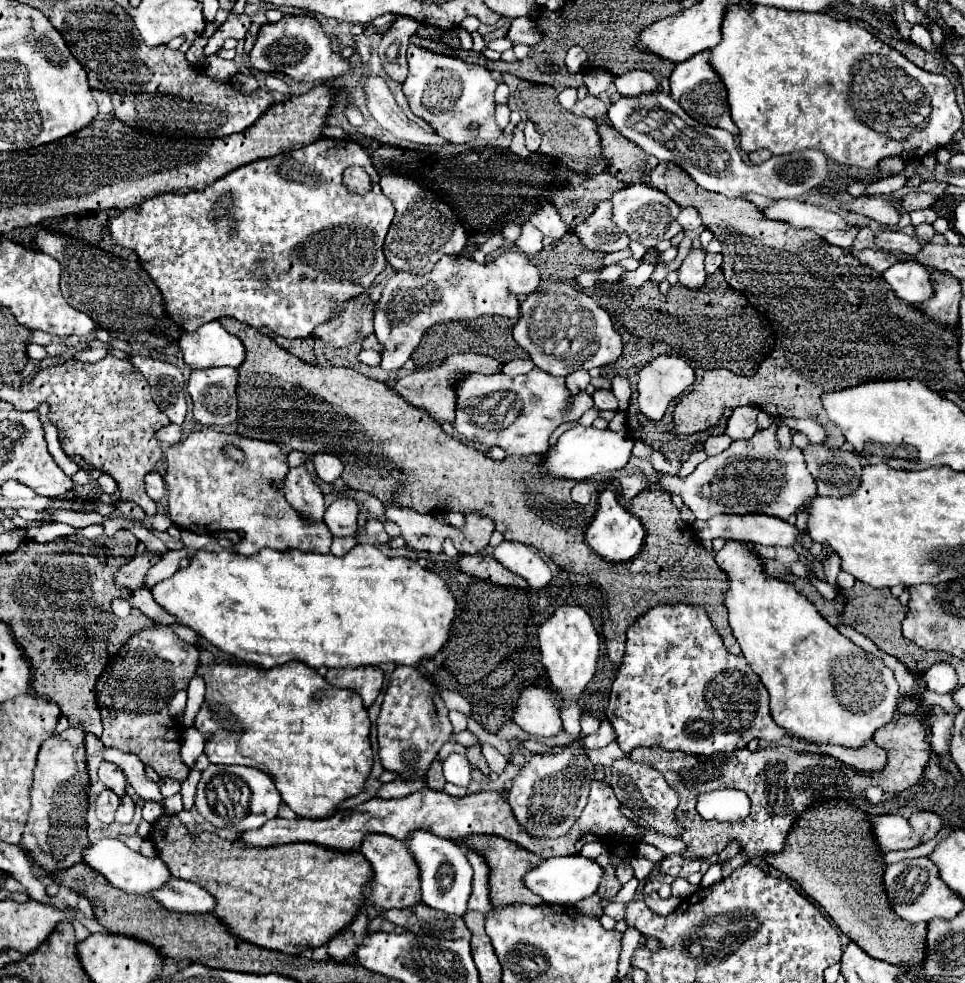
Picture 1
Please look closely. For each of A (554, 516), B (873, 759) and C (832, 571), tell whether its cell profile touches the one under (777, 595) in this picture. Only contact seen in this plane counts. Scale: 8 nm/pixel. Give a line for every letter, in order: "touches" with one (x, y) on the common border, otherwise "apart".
A: touches (725, 604)
B: touches (841, 745)
C: apart

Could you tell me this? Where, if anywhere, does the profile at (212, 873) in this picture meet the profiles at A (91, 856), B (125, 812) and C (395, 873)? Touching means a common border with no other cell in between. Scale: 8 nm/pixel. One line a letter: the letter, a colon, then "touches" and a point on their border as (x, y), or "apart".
A: touches (165, 864)
B: apart
C: touches (369, 878)

